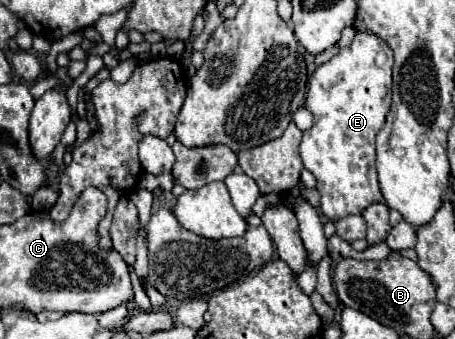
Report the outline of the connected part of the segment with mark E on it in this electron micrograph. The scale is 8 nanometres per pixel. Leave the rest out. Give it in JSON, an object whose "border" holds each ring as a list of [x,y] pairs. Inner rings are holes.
{"border":[[[358,32],[348,48],[316,68],[308,82],[306,108],[314,114],[314,126],[304,132],[300,158],[316,178],[320,212],[336,222],[350,214],[362,214],[368,204],[384,202],[376,178],[376,134],[390,110],[394,56],[386,42],[370,32]]]}

